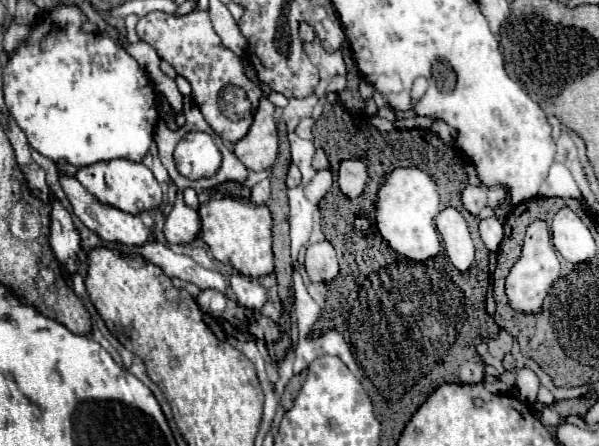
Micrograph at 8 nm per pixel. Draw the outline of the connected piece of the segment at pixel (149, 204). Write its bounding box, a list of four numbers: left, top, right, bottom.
[76,159,162,213]

